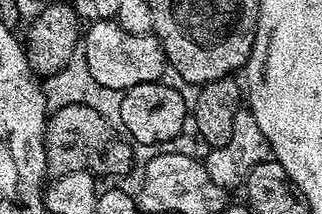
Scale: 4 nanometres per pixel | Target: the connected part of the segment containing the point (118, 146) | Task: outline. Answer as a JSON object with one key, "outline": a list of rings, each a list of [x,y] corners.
{"outline":[[[69,104],[63,108],[53,109],[46,121],[46,171],[51,177],[72,174],[73,172],[93,172],[95,177],[122,176],[133,164],[136,164],[136,152],[120,135],[115,125],[107,122],[92,106]]]}

